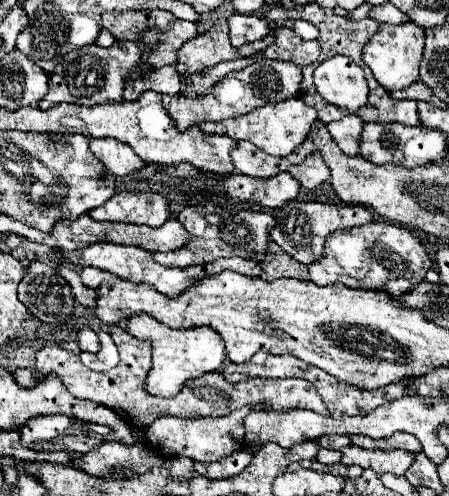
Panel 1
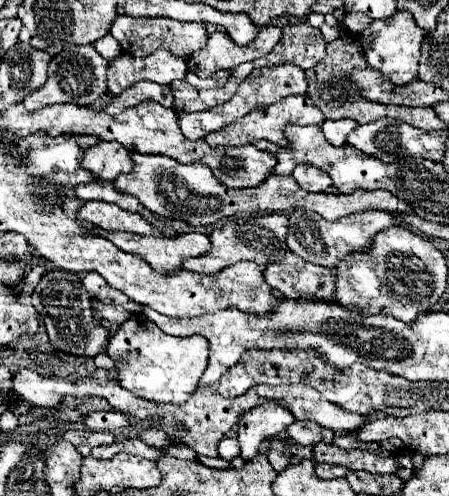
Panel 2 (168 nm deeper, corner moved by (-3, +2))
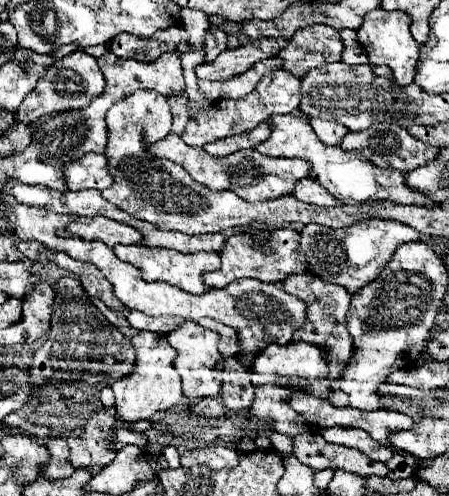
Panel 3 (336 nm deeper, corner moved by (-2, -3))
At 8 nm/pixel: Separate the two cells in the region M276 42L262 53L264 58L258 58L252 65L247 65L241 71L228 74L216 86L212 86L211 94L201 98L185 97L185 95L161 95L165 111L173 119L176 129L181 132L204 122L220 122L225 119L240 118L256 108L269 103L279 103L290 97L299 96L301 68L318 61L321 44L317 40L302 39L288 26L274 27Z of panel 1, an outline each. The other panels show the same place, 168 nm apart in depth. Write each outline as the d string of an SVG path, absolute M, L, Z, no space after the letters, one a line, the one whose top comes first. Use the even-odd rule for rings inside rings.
M288 26L274 27L276 42L267 47L262 53L264 58L289 61L299 67L312 65L318 61L321 44L317 40L302 39Z
M258 58L252 65L241 71L228 74L216 86L212 86L211 94L201 98L185 97L185 95L161 95L165 111L173 119L176 129L181 132L204 122L220 122L225 119L240 118L256 108L269 103L279 103L290 97L299 96L301 67L289 61Z

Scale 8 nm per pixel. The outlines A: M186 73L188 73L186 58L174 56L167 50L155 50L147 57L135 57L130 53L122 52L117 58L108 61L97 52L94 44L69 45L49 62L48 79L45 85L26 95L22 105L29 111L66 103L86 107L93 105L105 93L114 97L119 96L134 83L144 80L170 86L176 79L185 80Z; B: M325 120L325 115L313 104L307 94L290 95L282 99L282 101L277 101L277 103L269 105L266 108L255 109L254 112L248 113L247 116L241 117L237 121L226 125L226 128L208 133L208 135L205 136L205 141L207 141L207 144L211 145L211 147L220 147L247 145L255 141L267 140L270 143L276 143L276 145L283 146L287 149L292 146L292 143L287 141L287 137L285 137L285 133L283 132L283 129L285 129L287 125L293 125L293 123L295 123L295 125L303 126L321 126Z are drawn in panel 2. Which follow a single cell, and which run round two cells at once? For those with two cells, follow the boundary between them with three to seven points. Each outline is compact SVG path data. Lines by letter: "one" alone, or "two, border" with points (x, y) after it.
A: two, border (110, 61), (106, 71), (108, 92)
B: one

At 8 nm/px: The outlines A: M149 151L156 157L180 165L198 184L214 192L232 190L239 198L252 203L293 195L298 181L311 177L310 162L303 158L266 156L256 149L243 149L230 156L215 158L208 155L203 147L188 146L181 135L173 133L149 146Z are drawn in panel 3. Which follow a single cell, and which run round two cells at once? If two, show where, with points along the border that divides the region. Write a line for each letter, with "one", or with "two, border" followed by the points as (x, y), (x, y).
A: one

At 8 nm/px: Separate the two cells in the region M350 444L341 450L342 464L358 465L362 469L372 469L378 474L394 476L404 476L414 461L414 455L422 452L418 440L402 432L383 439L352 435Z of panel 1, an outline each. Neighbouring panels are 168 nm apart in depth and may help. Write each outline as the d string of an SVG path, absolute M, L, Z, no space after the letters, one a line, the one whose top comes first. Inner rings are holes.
M396 432L391 437L383 439L372 439L362 435L350 436L350 444L361 447L361 449L391 451L401 449L414 454L421 453L421 444L414 436Z
M351 444L341 450L340 462L345 466L358 465L362 469L372 469L378 474L404 476L414 461L414 455L401 449L381 451L361 449Z

